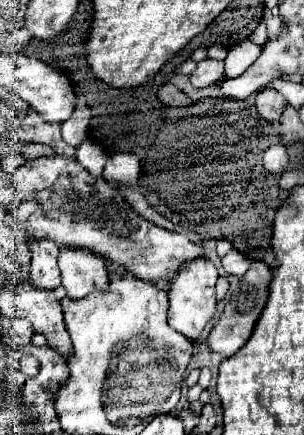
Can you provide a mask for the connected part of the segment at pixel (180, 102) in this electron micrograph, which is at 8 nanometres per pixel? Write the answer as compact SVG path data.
M163 84L159 88L159 100L165 104L165 106L191 106L193 100L189 96L185 96L181 90L177 90L173 84Z

